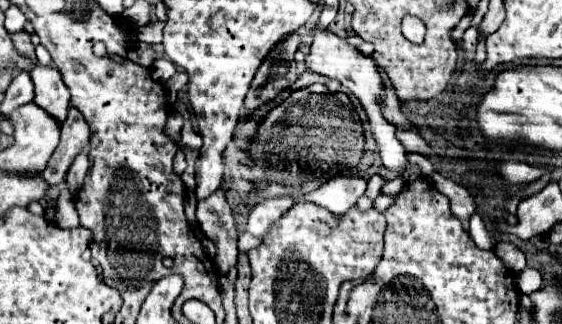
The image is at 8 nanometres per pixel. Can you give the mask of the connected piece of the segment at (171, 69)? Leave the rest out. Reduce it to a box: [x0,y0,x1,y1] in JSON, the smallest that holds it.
[151,58,175,80]

